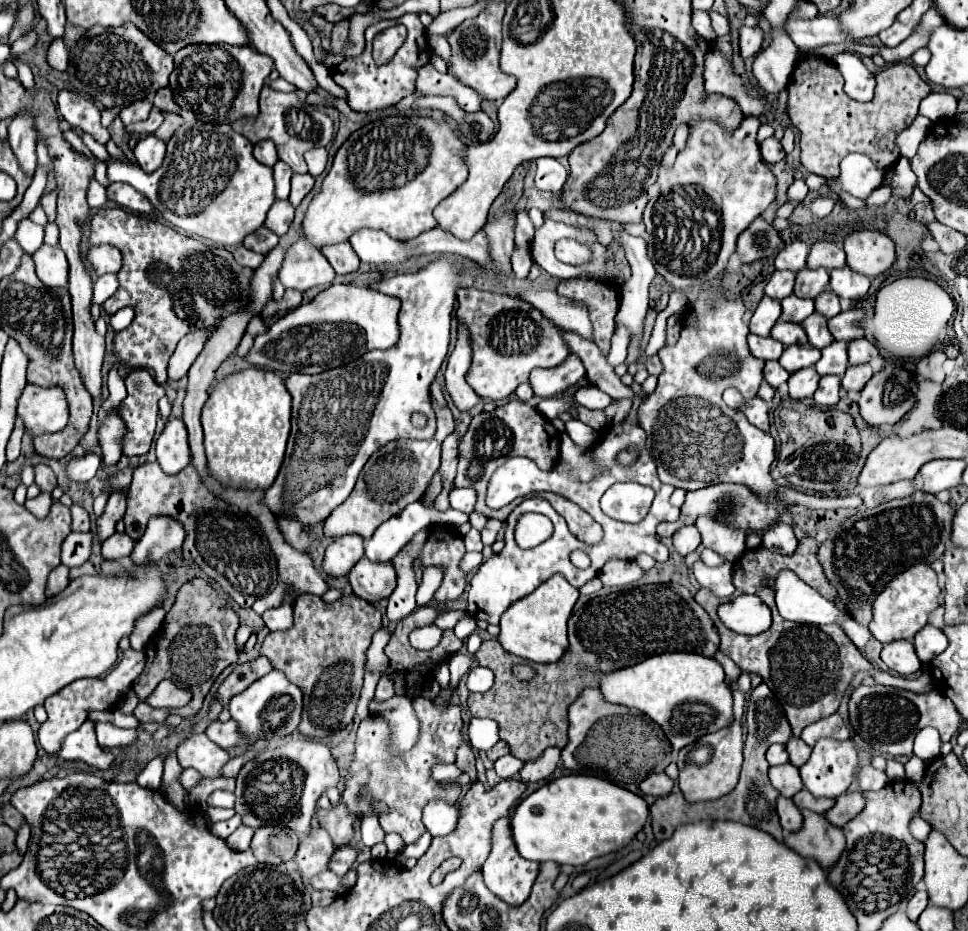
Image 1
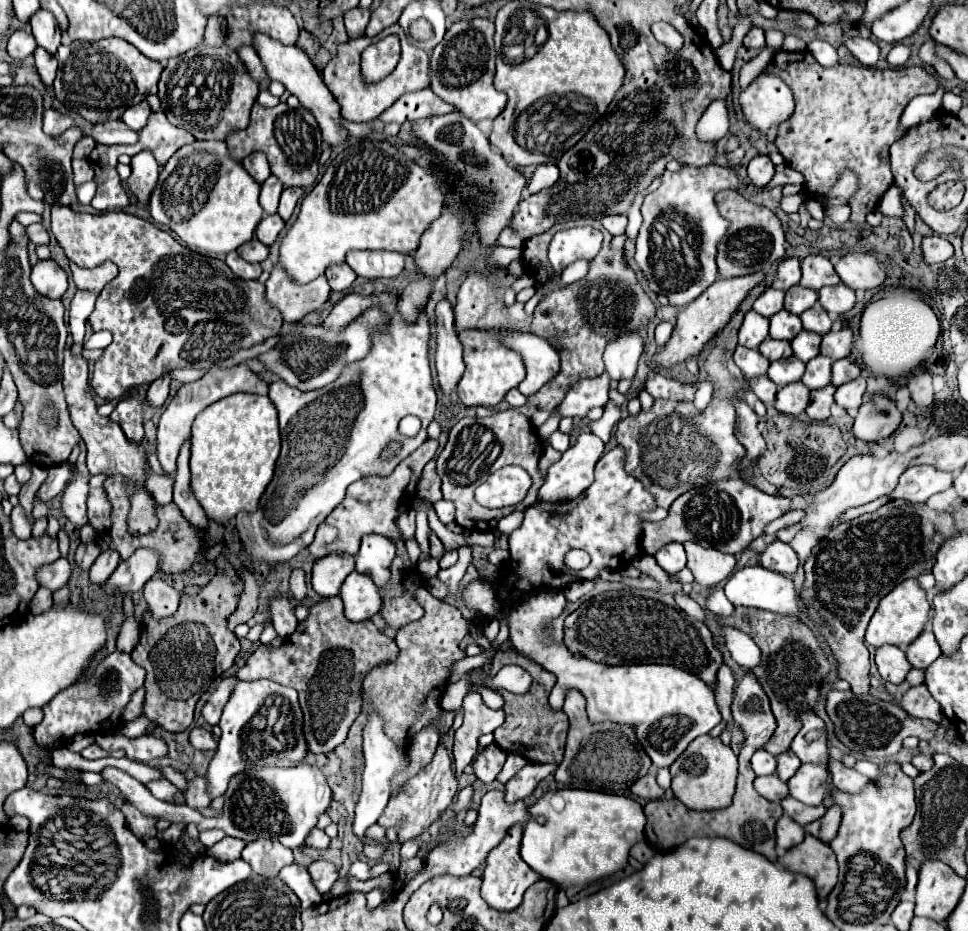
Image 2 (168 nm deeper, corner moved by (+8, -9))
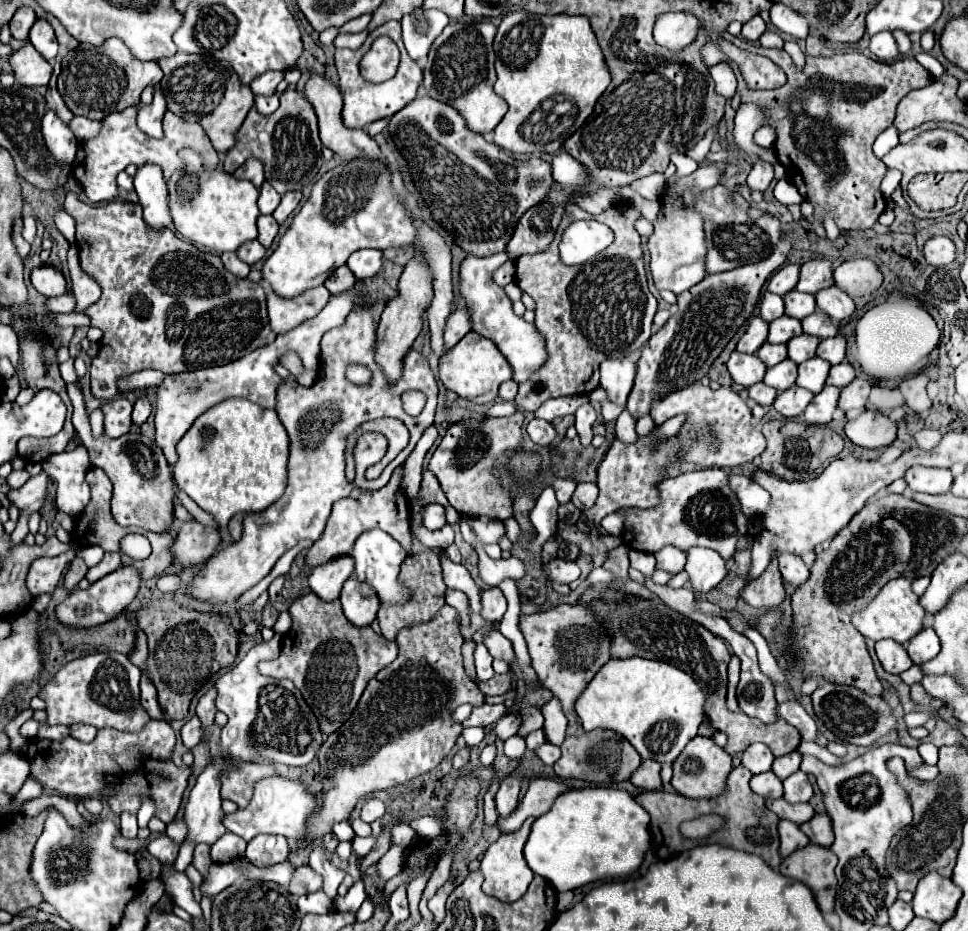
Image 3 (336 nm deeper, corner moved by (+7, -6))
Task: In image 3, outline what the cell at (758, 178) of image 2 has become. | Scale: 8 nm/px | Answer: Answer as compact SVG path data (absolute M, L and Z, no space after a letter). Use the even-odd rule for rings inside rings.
M757 159L753 163L753 169L747 177L747 185L751 191L765 191L769 187L769 183L773 181L773 165L769 161L763 161L763 159Z

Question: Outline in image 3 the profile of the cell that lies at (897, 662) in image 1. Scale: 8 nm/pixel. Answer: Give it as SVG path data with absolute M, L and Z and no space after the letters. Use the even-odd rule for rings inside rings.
M883 639L883 641L877 641L875 645L875 653L883 665L883 669L887 673L893 673L893 675L901 675L903 671L907 671L913 661L909 659L905 647L893 639Z

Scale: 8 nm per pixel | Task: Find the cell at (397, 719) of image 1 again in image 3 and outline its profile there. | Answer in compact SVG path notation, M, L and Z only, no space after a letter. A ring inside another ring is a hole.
M371 797L371 799L365 801L365 805L363 805L363 809L361 809L361 819L363 819L365 823L373 823L375 819L379 819L379 817L383 817L383 815L385 815L385 803L383 803L381 799Z

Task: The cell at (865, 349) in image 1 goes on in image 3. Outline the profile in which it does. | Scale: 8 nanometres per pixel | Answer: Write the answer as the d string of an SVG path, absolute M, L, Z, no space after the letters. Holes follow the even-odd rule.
M843 361L843 363L831 367L829 377L827 377L827 385L835 385L841 389L841 387L849 385L853 379L855 379L855 369L851 367L851 363Z

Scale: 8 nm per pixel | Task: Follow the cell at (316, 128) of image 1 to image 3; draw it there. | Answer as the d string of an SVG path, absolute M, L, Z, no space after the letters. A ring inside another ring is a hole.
M289 87L281 95L281 105L275 113L261 115L255 107L249 111L247 119L243 121L237 133L235 147L229 149L225 155L225 171L233 173L249 157L259 157L265 165L265 179L277 189L279 195L285 195L287 191L301 191L305 185L315 181L323 165L321 149L323 143L319 139L317 117L311 103L303 97L303 93Z

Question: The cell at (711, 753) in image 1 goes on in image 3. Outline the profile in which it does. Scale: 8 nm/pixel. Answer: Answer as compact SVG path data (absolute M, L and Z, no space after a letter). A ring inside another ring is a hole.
M697 735L681 751L681 757L677 757L677 761L673 761L673 779L671 779L671 785L675 787L675 791L679 795L689 797L689 799L711 799L711 797L719 797L721 793L725 793L727 777L729 777L731 769L733 769L731 755L725 749L717 747L711 737Z

